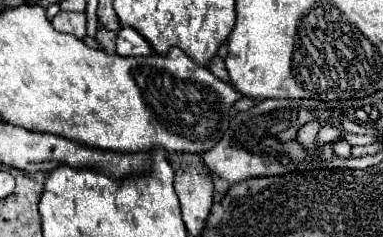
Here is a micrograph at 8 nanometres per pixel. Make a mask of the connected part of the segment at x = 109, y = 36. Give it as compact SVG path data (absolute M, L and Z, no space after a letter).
M98 24L96 40L102 46L102 52L116 54L116 36L118 36L118 32L120 32L120 28L118 30L106 30L106 28L100 28L100 24Z

